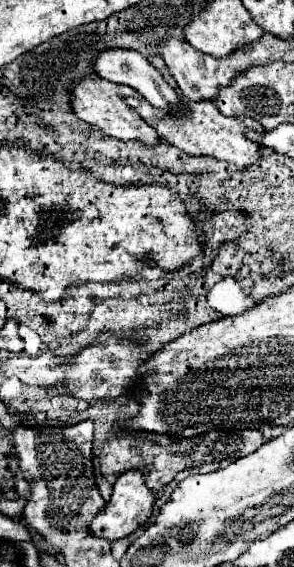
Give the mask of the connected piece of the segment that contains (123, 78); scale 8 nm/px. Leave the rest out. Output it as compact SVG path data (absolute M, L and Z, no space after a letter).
M130 49L104 51L94 59L94 71L102 79L108 79L112 83L120 83L120 85L128 85L128 87L136 89L148 103L152 103L154 107L158 107L166 113L174 115L178 109L186 107L186 103L180 99L180 95L162 79L162 75L152 67L152 63L148 63L148 59L144 59L144 55L138 51L130 51Z

